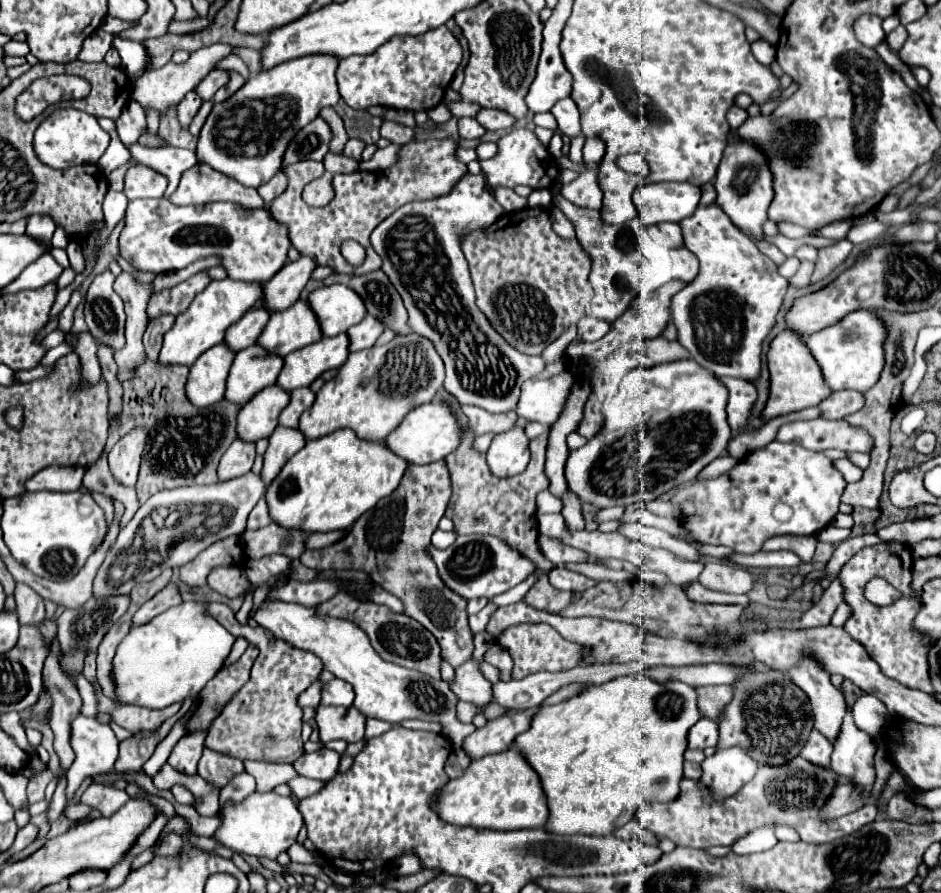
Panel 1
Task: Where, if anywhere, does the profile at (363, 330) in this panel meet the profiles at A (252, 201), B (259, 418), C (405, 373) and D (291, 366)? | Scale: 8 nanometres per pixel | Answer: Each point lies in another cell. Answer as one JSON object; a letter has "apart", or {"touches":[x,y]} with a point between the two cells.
{"A":"apart","B":"apart","C":{"touches":[362,348]},"D":{"touches":[349,342]}}

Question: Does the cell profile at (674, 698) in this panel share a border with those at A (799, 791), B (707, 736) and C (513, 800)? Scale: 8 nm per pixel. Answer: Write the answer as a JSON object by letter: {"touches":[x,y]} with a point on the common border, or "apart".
{"A":{"touches":[659,801]},"B":{"touches":[689,731]},"C":{"touches":[539,778]}}

